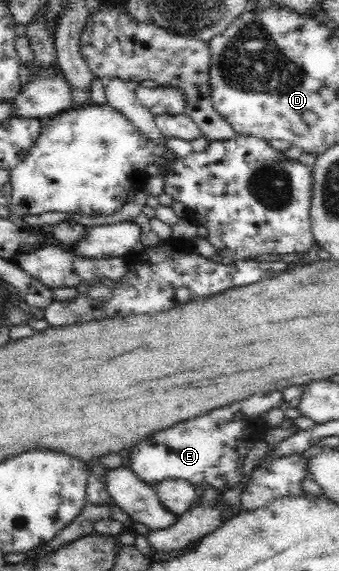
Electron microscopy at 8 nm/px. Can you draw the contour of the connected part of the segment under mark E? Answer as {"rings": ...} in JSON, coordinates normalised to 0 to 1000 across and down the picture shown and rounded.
{"rings":[[[832,690],[743,694],[726,704],[637,715],[622,722],[534,737],[504,750],[454,757],[395,778],[372,792],[383,799],[383,823],[431,846],[454,848],[484,839],[543,839],[575,855],[625,855],[655,869],[690,855],[714,837],[714,816],[752,778],[785,758],[779,725],[829,711]]]}

